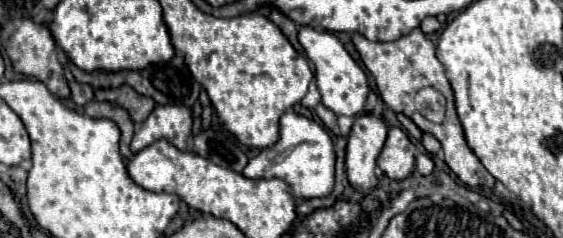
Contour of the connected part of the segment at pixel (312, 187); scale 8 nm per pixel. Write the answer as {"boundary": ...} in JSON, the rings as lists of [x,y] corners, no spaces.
{"boundary":[[[285,112],[279,128],[279,140],[271,146],[261,150],[259,156],[251,158],[243,170],[245,178],[279,178],[289,184],[289,190],[295,198],[311,200],[311,198],[325,198],[333,190],[335,182],[335,152],[331,136],[319,126],[315,120],[307,120],[301,114]]]}

